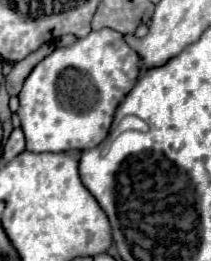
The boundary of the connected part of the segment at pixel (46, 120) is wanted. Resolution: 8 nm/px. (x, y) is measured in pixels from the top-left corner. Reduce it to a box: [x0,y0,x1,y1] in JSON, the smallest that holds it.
[20,30,140,152]

